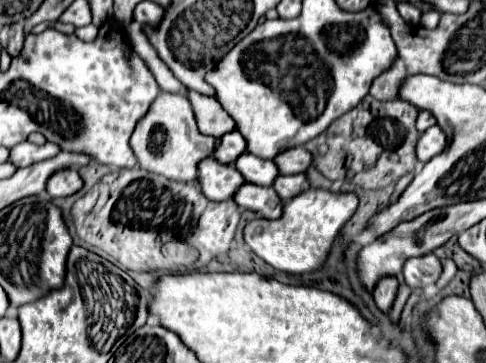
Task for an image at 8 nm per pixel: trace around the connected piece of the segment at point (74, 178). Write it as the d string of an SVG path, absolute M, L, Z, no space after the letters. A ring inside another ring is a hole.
M74 169L56 171L54 175L50 175L50 179L46 183L46 191L50 193L50 197L74 195L80 187L82 187L82 179L80 179L78 171L74 171Z

